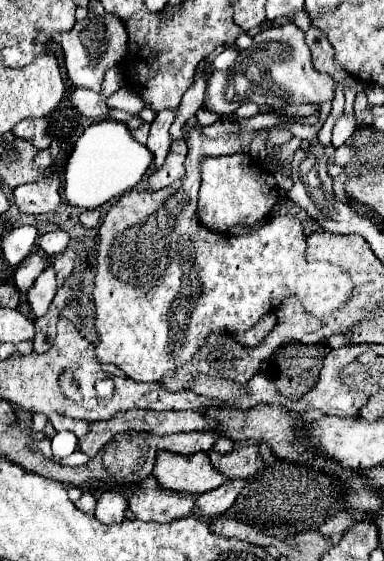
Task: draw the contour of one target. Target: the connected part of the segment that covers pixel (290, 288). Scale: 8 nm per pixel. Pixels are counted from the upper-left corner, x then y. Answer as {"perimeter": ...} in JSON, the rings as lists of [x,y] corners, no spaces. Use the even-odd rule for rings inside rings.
{"perimeter":[[[193,127],[187,135],[187,145],[189,145],[189,153],[187,153],[187,161],[185,161],[185,177],[179,183],[173,183],[169,189],[159,189],[159,191],[127,191],[119,197],[117,203],[111,205],[109,213],[105,215],[99,233],[97,233],[97,265],[95,265],[95,291],[93,291],[93,299],[95,299],[95,327],[99,331],[99,341],[97,341],[97,359],[101,363],[113,363],[119,369],[125,371],[127,377],[135,379],[135,381],[161,381],[165,375],[173,373],[175,369],[187,365],[203,347],[203,343],[207,341],[209,335],[233,335],[233,333],[245,333],[249,331],[263,315],[267,315],[269,311],[277,311],[281,303],[287,301],[287,297],[295,297],[303,303],[305,311],[311,313],[313,317],[319,317],[321,320],[328,320],[331,313],[340,311],[343,303],[349,299],[351,291],[353,291],[353,281],[351,277],[337,265],[333,263],[307,263],[305,261],[305,233],[303,227],[299,223],[299,219],[295,217],[273,217],[269,219],[263,227],[247,233],[247,235],[219,235],[209,231],[207,227],[203,227],[195,215],[197,211],[198,192],[201,182],[200,163],[203,157],[207,155],[231,155],[231,153],[239,153],[243,151],[243,143],[237,135],[221,135],[217,139],[207,139],[201,129]]]}

